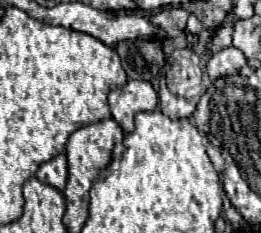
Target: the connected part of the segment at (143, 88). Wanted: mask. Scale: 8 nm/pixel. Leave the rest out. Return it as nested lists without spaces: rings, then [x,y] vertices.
[[[134,79],[128,81],[124,87],[112,89],[108,95],[110,111],[116,123],[130,133],[134,129],[134,115],[140,111],[152,111],[158,105],[158,93],[154,91],[150,81]]]

